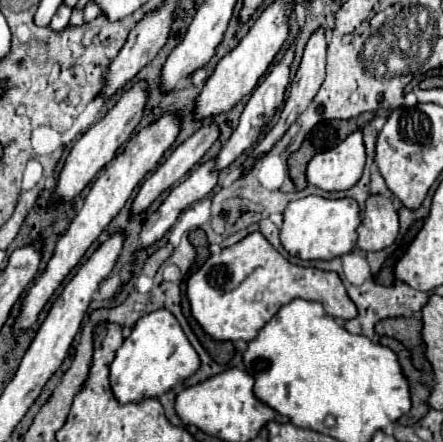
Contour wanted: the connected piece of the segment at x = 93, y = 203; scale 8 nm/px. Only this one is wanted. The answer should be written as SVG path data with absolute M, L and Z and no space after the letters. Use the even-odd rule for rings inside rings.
M176 110L174 112L164 112L156 122L144 126L136 136L132 136L130 142L126 144L126 148L102 170L102 174L92 184L90 194L84 198L84 204L78 210L76 218L72 220L70 228L66 230L66 234L56 244L54 256L48 262L44 274L38 276L38 280L28 290L28 296L20 304L20 316L16 320L16 328L18 330L26 330L28 326L32 326L38 320L38 314L44 308L44 304L48 302L48 298L62 284L62 280L66 278L66 274L80 262L80 258L84 256L84 252L100 236L100 232L110 224L110 220L124 208L124 204L130 198L132 190L146 178L146 174L150 170L154 170L158 166L158 162L164 156L164 152L174 144L178 132L180 132L180 114Z

